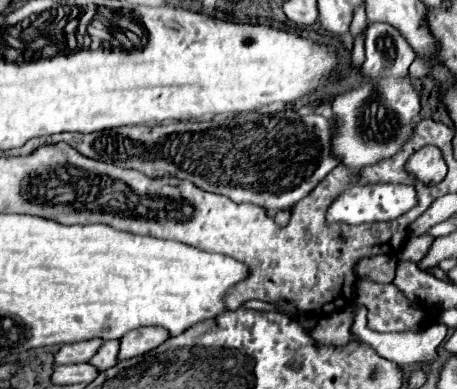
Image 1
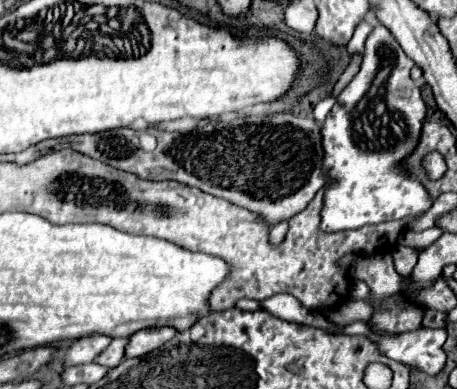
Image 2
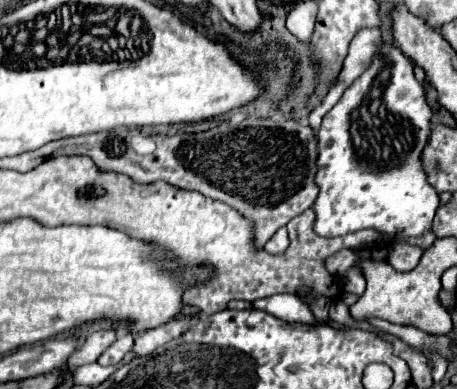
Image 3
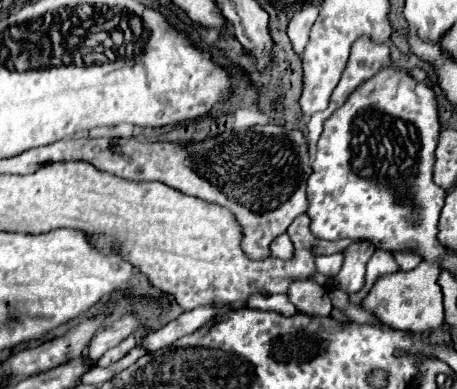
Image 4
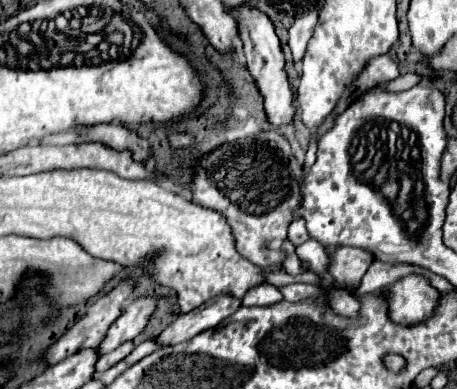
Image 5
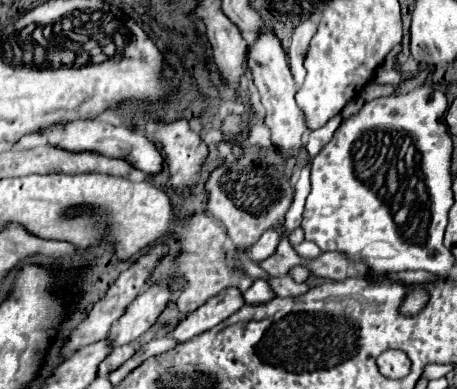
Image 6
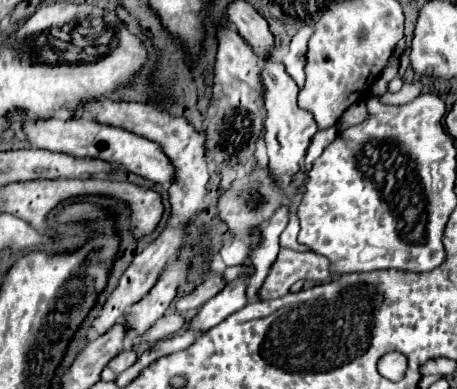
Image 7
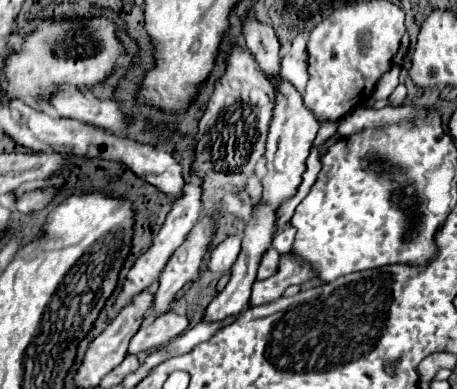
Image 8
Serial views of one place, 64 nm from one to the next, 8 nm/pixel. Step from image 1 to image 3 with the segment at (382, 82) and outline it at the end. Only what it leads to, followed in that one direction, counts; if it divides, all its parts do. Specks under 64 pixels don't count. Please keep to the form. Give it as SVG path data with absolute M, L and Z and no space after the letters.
M382 40L376 54L372 56L372 62L370 66L344 90L340 102L324 116L322 120L322 128L318 130L318 174L316 174L316 184L320 184L320 194L314 202L314 210L316 210L316 224L314 224L314 232L320 234L320 236L344 236L344 234L350 234L350 232L356 232L356 230L362 230L362 228L376 228L378 232L386 234L388 238L394 238L394 240L400 240L400 238L406 238L406 236L420 236L424 234L426 230L432 228L432 220L434 220L434 214L440 206L440 198L438 198L438 192L426 182L426 174L422 172L422 166L420 166L420 156L422 156L422 150L424 146L428 144L428 132L432 128L430 124L430 118L432 118L432 110L426 102L426 94L424 94L424 88L420 82L416 82L414 78L414 72L412 72L414 64L412 60L408 60L400 48L396 48L392 42L386 42Z

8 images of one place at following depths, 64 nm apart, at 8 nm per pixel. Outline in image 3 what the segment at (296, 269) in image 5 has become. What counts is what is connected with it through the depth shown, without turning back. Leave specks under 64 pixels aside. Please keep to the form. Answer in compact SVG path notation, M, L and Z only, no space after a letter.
M278 228L276 234L266 242L264 246L268 252L284 252L284 248L288 248L288 234L286 234L286 228Z

